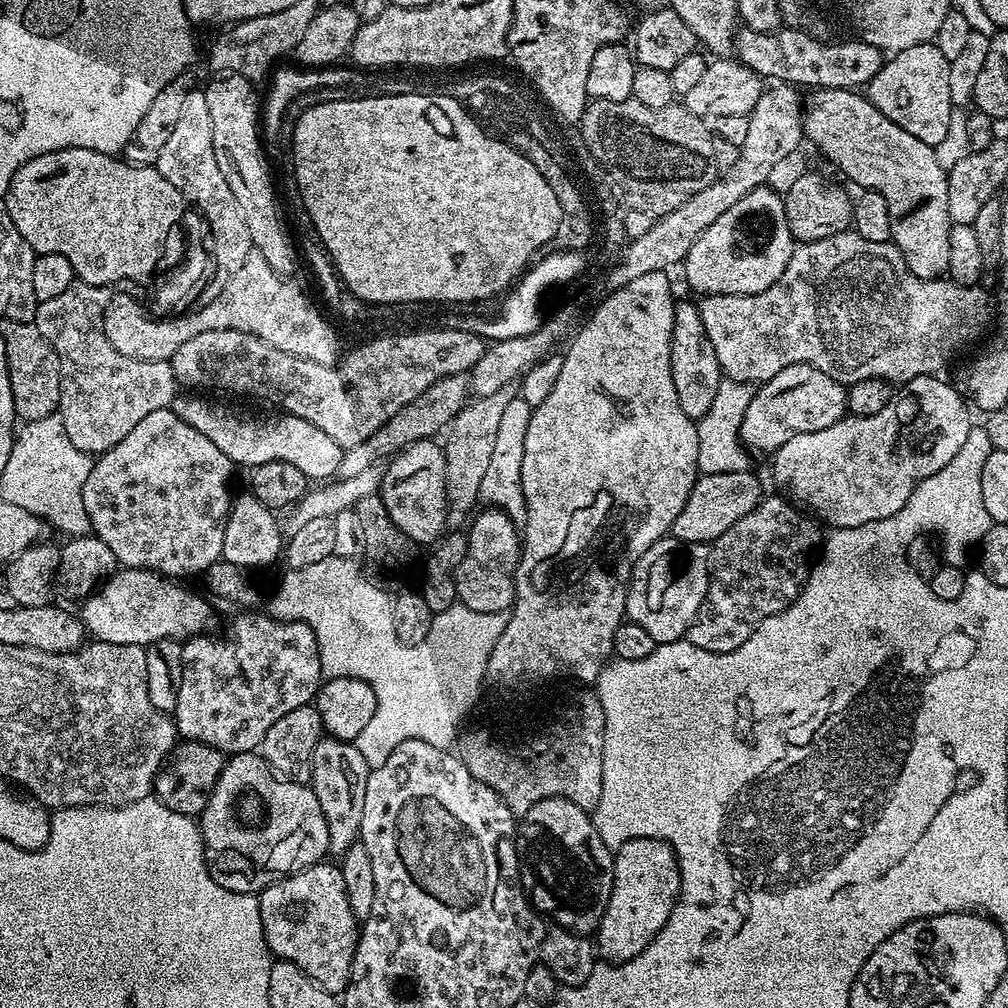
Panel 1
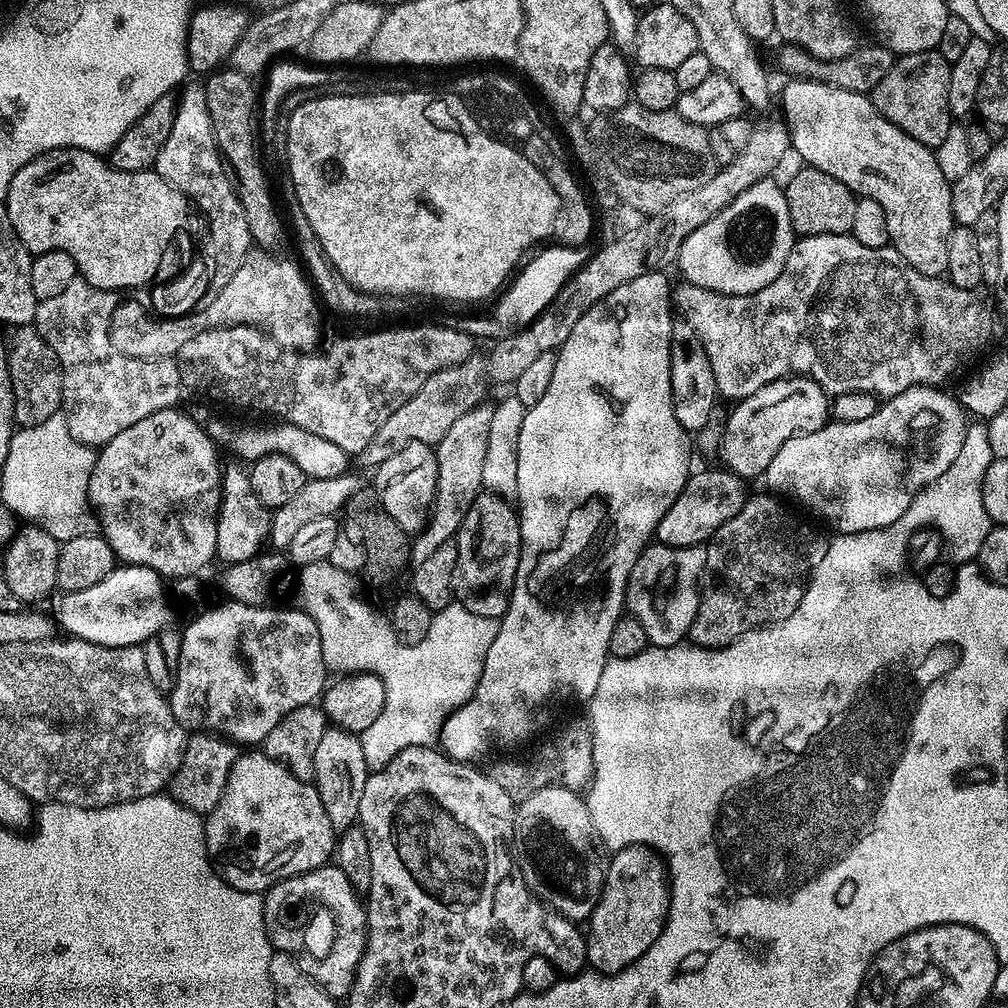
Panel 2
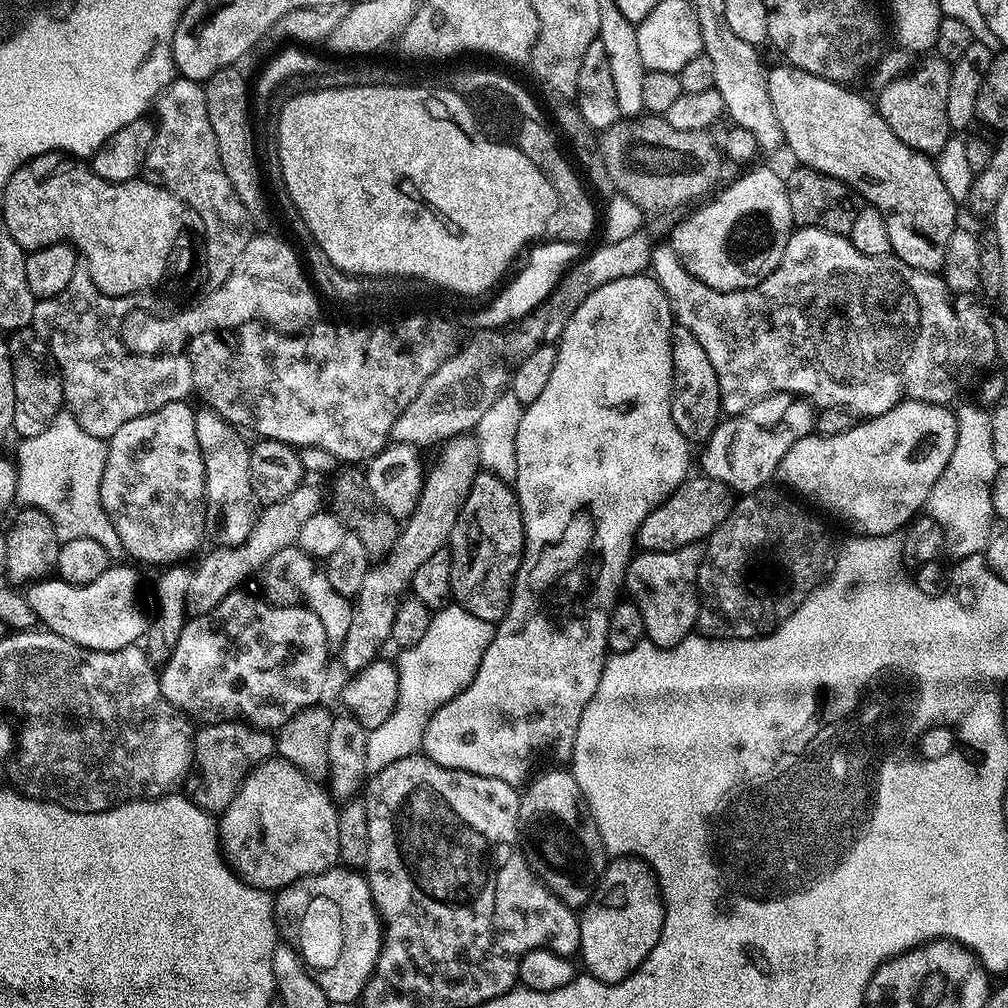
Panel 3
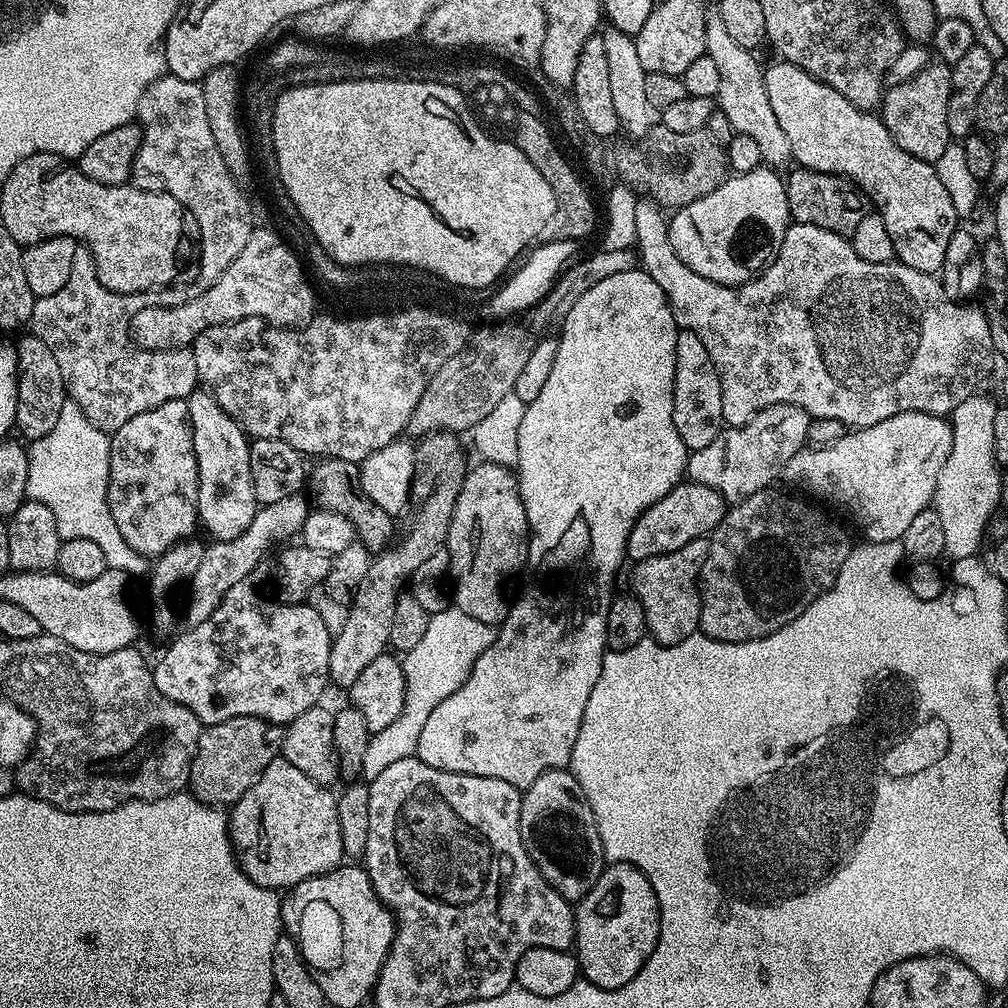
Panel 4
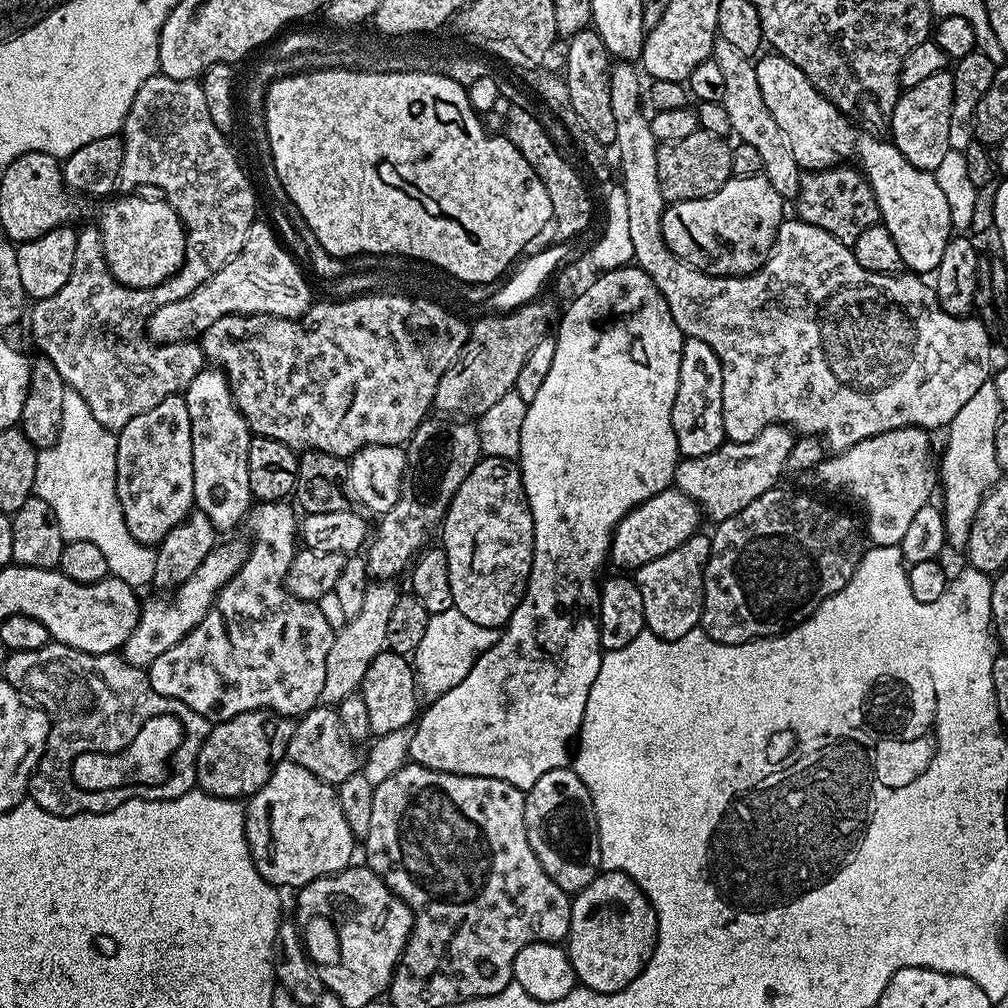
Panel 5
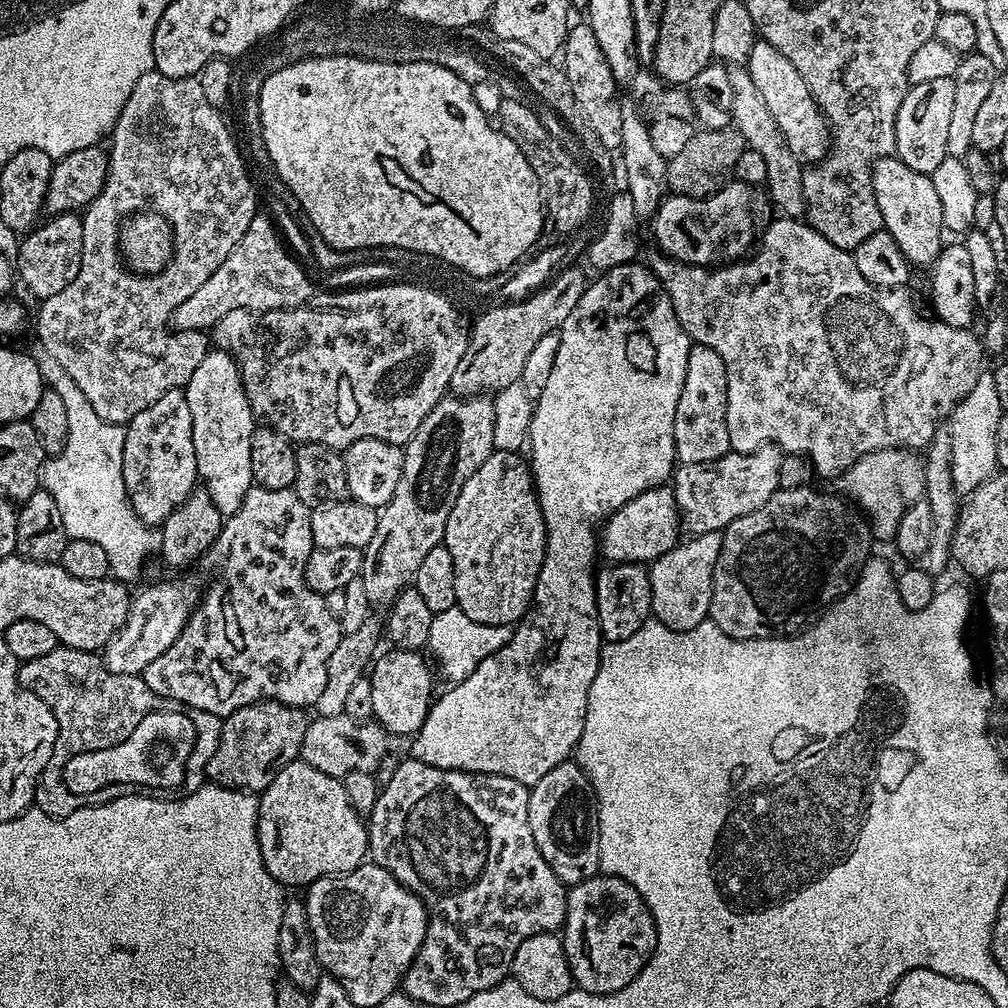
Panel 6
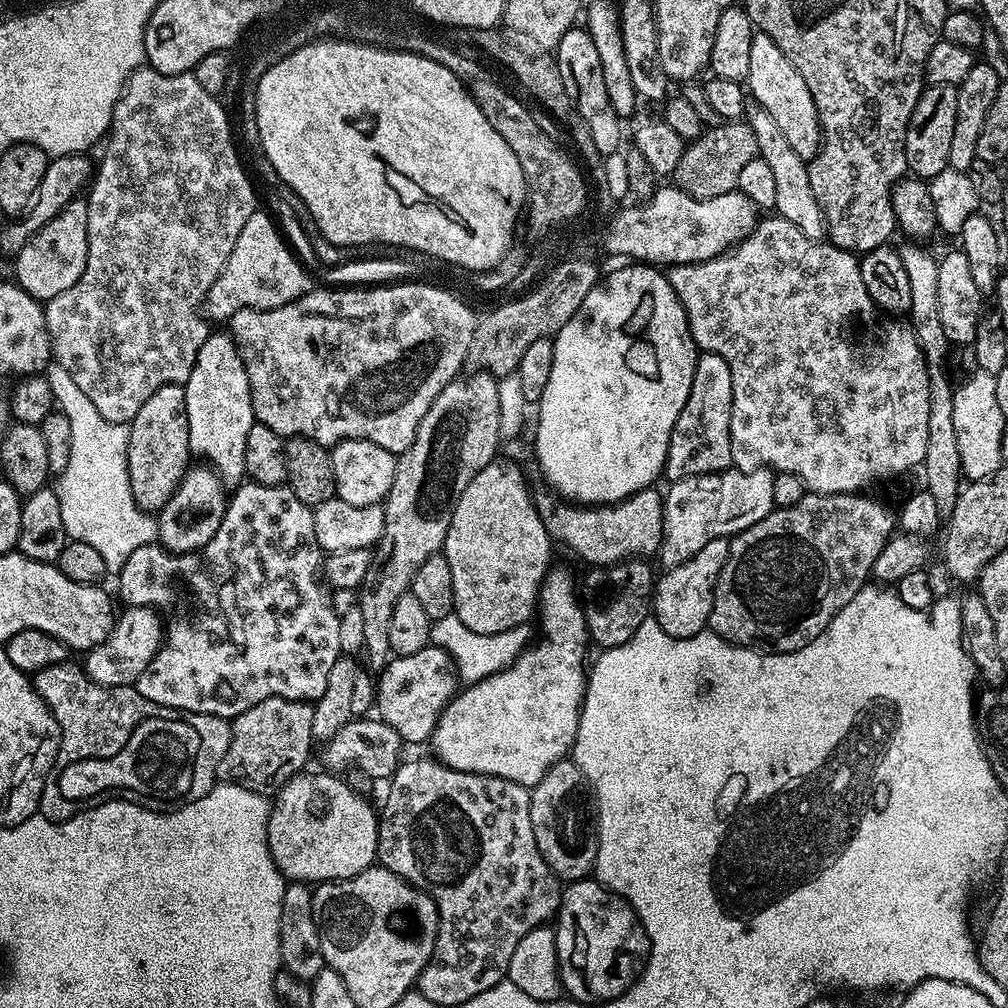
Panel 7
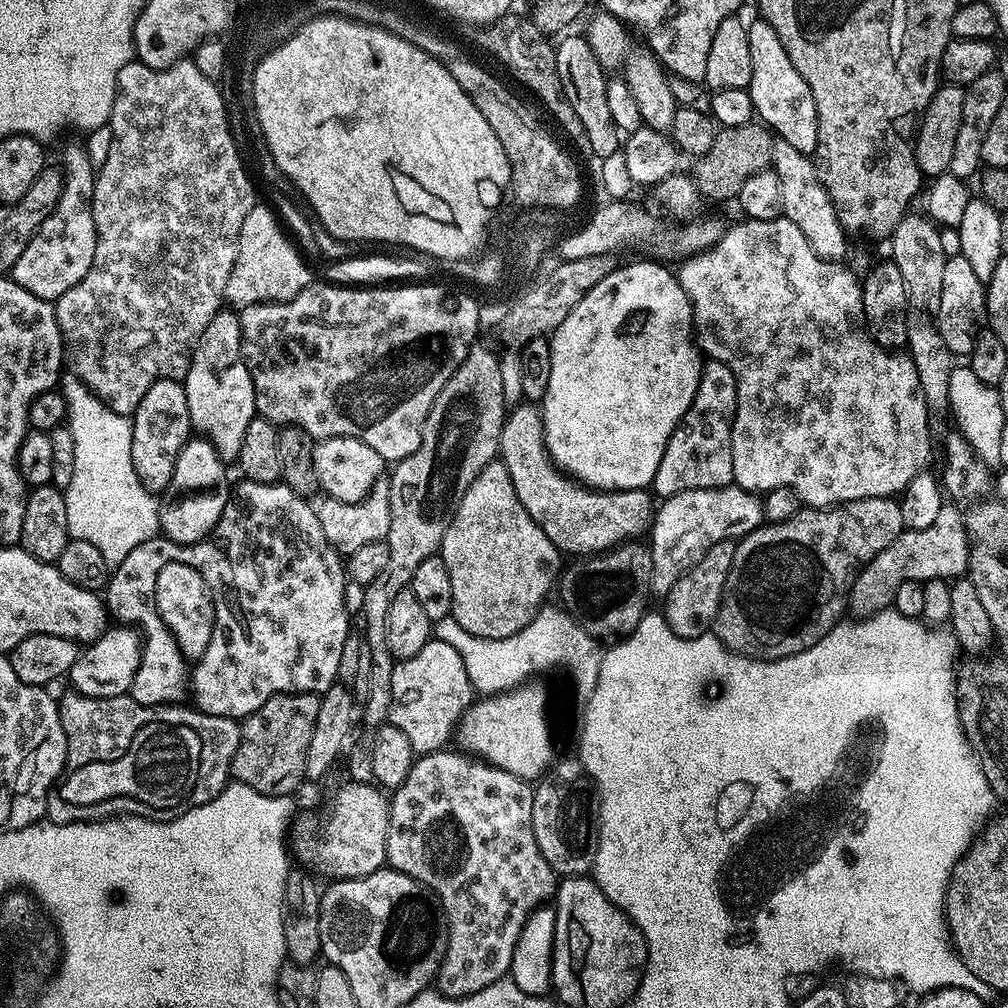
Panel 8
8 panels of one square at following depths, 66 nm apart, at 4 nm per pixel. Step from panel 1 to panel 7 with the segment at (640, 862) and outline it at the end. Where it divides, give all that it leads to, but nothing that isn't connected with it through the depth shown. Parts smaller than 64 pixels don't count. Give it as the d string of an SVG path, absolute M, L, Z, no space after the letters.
M595 878L571 881L563 889L560 910L554 917L554 931L563 991L582 1006L603 1006L607 1000L621 996L640 977L640 970L648 961L648 932L637 918L631 903L623 895L605 888Z

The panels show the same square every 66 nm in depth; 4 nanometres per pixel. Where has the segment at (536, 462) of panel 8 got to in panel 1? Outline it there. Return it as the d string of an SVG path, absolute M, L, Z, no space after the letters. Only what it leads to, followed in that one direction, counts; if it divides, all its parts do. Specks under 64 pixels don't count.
M752 470L722 474L706 472L697 475L694 486L686 498L686 504L674 518L671 535L678 537L682 542L711 545L712 541L726 534L726 530L730 530L730 526L734 526L738 518L750 514L750 510L754 510L754 506L758 506L761 499L760 480Z

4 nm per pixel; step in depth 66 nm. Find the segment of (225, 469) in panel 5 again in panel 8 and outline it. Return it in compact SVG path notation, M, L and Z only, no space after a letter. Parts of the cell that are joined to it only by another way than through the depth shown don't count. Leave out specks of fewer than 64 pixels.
M221 310L210 326L206 326L196 349L192 351L192 361L182 381L193 429L210 441L225 462L236 461L238 450L242 450L246 426L250 426L253 416L257 415L254 382L250 378L250 370L241 360L240 317L235 311Z

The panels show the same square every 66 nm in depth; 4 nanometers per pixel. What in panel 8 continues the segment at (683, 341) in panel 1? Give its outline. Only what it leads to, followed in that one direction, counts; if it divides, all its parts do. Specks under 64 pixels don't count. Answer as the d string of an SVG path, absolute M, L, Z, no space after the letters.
M709 359L701 367L698 390L694 402L672 431L662 462L650 485L657 497L667 498L699 488L726 488L733 483L734 458L732 457L732 420L736 416L736 379L722 362Z

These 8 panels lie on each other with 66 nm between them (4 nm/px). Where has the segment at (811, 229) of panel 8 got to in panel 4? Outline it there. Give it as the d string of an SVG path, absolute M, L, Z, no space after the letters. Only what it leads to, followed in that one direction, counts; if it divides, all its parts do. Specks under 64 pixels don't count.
M718 14L709 15L706 22L705 53L714 58L718 66L718 75L722 82L718 97L719 111L730 122L733 133L741 132L754 138L754 143L762 149L762 161L773 169L783 169L784 163L792 160L790 142L786 142L786 133L778 126L774 110L770 107L770 97L766 95L764 68L755 60L753 49L738 46L734 37L726 30Z

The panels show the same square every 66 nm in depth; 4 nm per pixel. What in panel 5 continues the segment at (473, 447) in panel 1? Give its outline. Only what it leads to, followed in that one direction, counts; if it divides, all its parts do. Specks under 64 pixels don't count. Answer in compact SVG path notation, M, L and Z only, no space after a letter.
M373 579L362 594L362 610L333 635L330 654L326 654L326 682L320 695L325 705L339 706L342 698L350 698L350 694L359 692L362 678L366 678L366 670L370 670L370 662L385 651L388 642L386 626L390 623L394 602L402 595L401 589L394 585L392 580Z

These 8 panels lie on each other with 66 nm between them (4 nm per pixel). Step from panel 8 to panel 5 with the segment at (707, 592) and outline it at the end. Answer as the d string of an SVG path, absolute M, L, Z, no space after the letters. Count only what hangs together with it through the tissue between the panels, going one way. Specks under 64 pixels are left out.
M708 534L691 536L682 546L670 550L670 554L662 554L662 558L654 558L654 562L646 562L646 566L635 569L634 579L638 591L642 594L642 610L647 631L663 640L677 640L686 634L697 631L700 616L704 612L704 569L702 565L708 561L712 552L712 537Z

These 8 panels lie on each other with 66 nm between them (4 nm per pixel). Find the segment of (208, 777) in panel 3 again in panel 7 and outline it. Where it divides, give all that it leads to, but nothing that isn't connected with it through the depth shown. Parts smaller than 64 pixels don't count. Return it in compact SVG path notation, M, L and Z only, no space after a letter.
M266 698L242 714L231 717L232 737L226 746L226 758L220 763L219 779L237 784L268 798L280 791L291 776L305 771L314 745L314 710L307 700Z

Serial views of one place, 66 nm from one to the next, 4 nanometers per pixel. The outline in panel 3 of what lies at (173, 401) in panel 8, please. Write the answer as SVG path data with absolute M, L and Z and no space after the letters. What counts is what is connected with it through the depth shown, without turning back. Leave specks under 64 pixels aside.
M188 400L170 402L150 414L142 414L142 418L130 418L116 431L113 436L109 436L106 443L108 453L106 454L106 466L102 470L102 486L100 487L100 501L114 526L118 530L118 538L122 538L122 546L125 553L136 560L141 560L144 564L160 564L159 566L172 566L183 556L188 556L203 540L206 540L206 525L208 519L204 513L204 495L206 494L206 470L202 460L202 450L198 444L198 434L196 433L196 412L191 408Z

